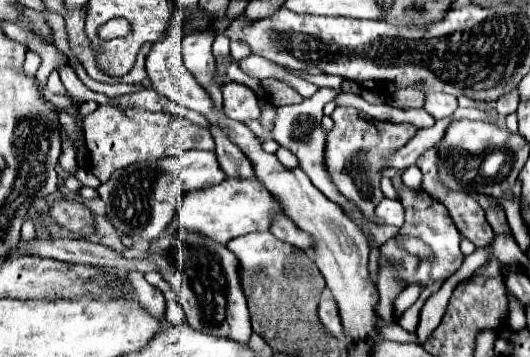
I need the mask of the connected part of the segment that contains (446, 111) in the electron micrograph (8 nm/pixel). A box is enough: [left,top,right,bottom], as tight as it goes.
[424,93,458,119]

